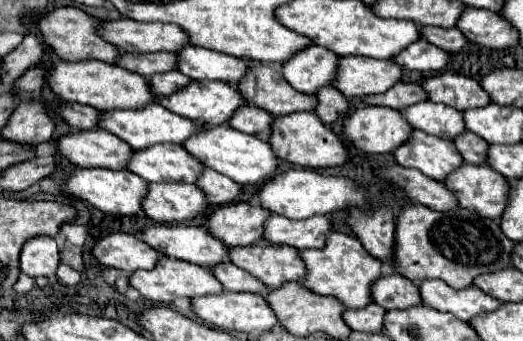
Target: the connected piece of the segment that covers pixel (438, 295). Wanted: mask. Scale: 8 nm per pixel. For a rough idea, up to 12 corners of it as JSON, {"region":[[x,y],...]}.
{"region":[[421,281],[421,303],[461,321],[499,309],[477,287]]}

